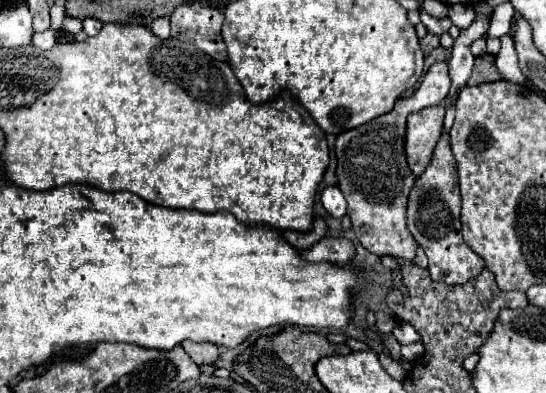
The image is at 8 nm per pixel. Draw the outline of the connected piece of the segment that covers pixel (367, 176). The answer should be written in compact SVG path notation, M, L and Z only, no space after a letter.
M436 62L422 78L418 90L408 98L398 98L394 108L388 114L382 114L364 126L342 132L336 138L336 178L340 192L348 202L348 218L352 220L352 230L360 244L376 254L390 254L412 262L416 256L416 240L406 228L406 206L408 194L416 182L416 176L408 168L404 152L406 136L406 118L412 112L420 112L426 106L436 106L444 102L450 90L448 64Z

